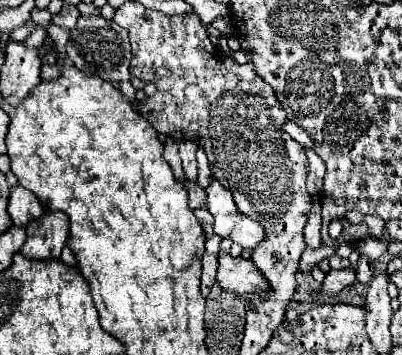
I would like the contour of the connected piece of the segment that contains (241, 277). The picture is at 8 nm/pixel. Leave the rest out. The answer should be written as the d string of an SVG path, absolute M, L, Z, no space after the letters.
M220 250L218 254L218 274L216 280L224 292L233 294L266 292L268 284L264 276L256 270L252 260L244 260L242 256L232 258L230 252Z

